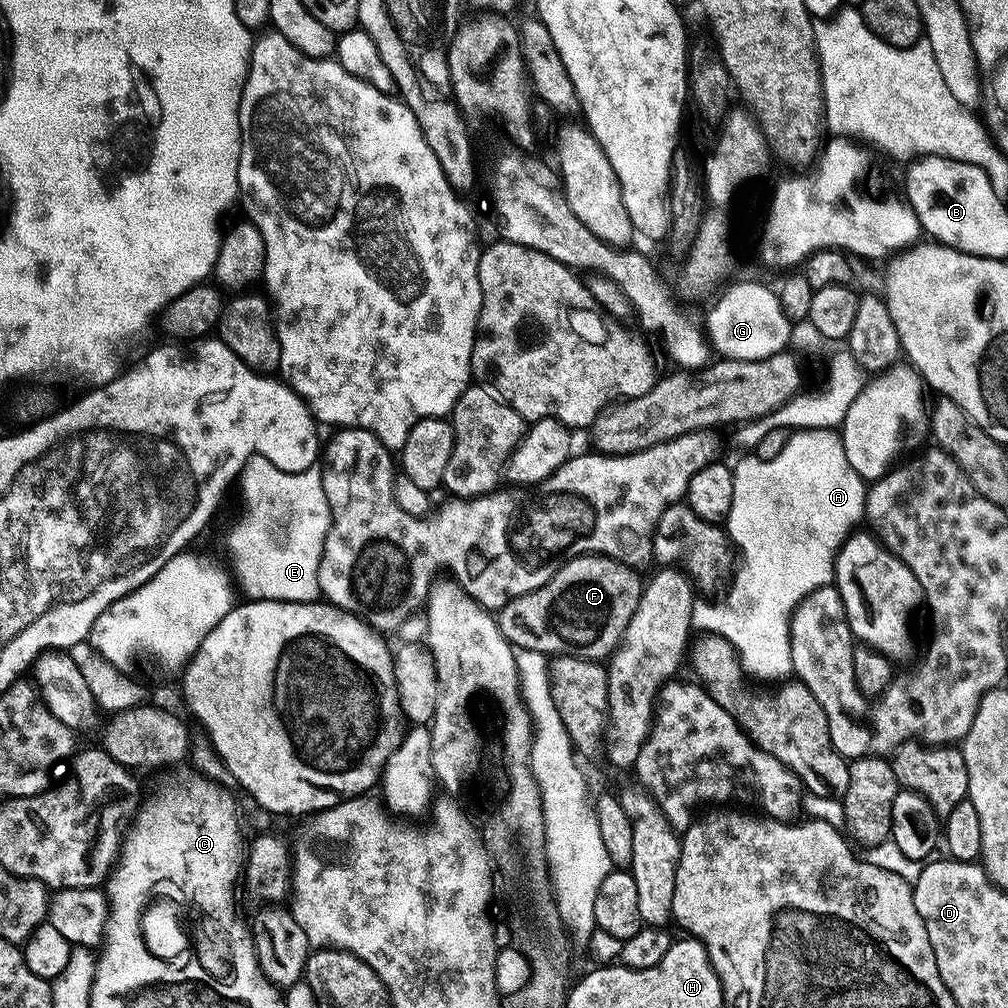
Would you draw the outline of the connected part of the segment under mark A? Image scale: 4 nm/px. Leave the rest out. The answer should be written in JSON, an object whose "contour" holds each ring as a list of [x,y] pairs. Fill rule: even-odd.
{"contour":[[[808,429],[806,431],[793,431],[788,437],[786,446],[778,458],[760,460],[754,454],[744,454],[737,464],[732,468],[734,478],[734,502],[730,506],[726,517],[726,531],[733,549],[740,551],[740,569],[732,580],[732,589],[725,594],[724,600],[716,600],[713,604],[707,604],[704,598],[697,599],[696,605],[692,607],[692,622],[697,629],[700,628],[704,634],[724,640],[731,645],[740,660],[740,667],[745,673],[757,676],[760,680],[780,680],[783,676],[791,677],[792,670],[792,613],[799,607],[812,592],[819,588],[829,587],[833,583],[836,574],[836,555],[840,553],[840,546],[848,539],[850,533],[857,527],[859,520],[865,519],[864,501],[866,499],[866,482],[850,466],[850,458],[846,458],[844,441],[841,433],[831,429]]]}

